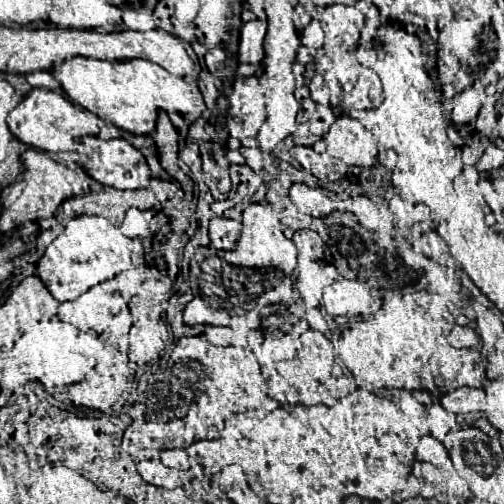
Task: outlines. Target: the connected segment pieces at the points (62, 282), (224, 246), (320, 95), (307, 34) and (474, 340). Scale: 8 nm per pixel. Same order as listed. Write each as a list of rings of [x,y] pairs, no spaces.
[[[81,216],[77,222],[79,226],[71,232],[69,244],[59,248],[51,258],[47,288],[61,302],[77,300],[93,286],[131,268],[131,240],[125,238],[113,222],[109,222],[105,216]]]
[[[213,218],[209,226],[209,236],[213,250],[231,250],[241,236],[241,222],[227,218]]]
[[[319,78],[317,82],[309,82],[309,90],[311,90],[311,98],[319,104],[329,104],[331,100],[331,90],[327,88],[327,84]]]
[[[313,20],[311,24],[307,24],[301,30],[301,44],[303,46],[313,46],[313,48],[321,48],[325,44],[325,30],[323,30],[321,20]]]
[[[457,328],[449,336],[449,344],[453,348],[479,348],[481,340],[479,340],[479,336],[473,330],[469,330],[469,328]]]

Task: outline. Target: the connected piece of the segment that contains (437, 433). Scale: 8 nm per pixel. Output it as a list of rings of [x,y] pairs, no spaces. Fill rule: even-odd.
[[[431,404],[425,410],[425,422],[431,430],[431,436],[441,442],[445,438],[445,434],[449,434],[453,428],[459,428],[463,424],[463,420],[459,420],[455,414],[445,412],[439,404]]]

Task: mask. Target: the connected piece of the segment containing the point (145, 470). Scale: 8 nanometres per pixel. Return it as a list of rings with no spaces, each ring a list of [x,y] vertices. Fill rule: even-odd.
[[[143,460],[137,462],[137,474],[147,482],[157,488],[165,490],[175,490],[181,486],[181,478],[177,472],[165,468],[159,460]]]

